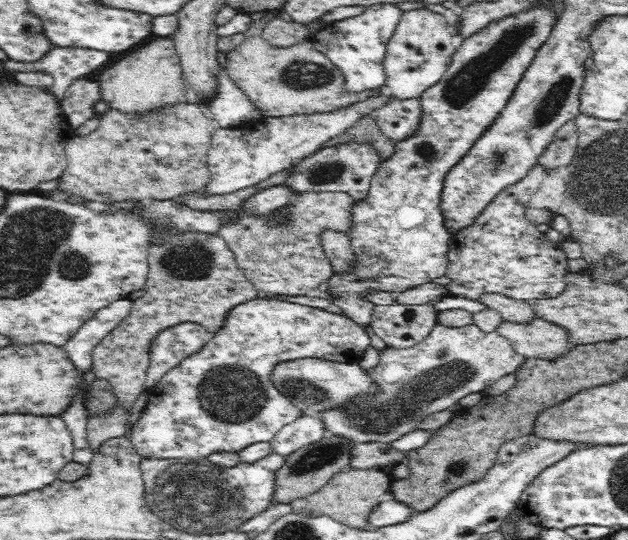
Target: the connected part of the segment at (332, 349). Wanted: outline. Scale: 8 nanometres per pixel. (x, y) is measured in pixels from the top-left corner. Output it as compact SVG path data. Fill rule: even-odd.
M257 297L237 305L224 319L223 326L202 350L186 356L147 390L148 405L133 425L130 436L134 448L142 457L189 461L206 458L214 452L238 453L256 443L270 443L283 426L294 422L300 415L270 379L276 362L324 358L334 362L356 363L371 343L365 326L358 325L345 314L272 298Z

